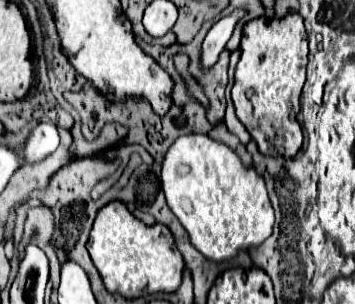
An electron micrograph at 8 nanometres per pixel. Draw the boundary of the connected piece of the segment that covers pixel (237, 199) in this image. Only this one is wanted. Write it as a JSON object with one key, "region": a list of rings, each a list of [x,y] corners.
{"region":[[[184,135],[172,143],[162,163],[162,189],[172,213],[180,219],[192,245],[210,261],[230,261],[240,251],[262,245],[274,229],[274,207],[268,199],[264,179],[246,169],[238,155],[224,143],[218,143],[204,135]]]}

